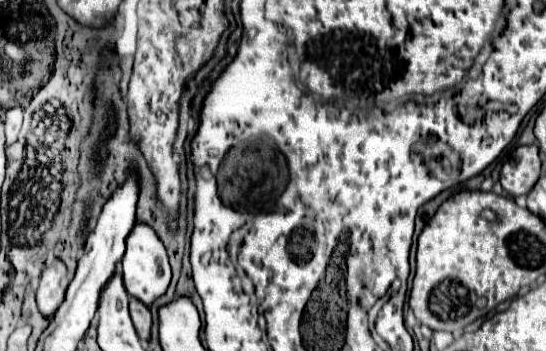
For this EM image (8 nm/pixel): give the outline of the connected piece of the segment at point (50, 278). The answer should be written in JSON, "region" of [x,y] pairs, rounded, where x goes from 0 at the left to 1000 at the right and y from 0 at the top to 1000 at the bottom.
{"region":[[[99,735],[77,764],[77,786],[73,786],[70,826],[66,826],[66,860],[81,900],[95,906],[95,895],[117,855],[121,821],[125,821],[121,758],[110,735]]]}

